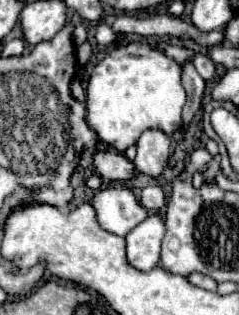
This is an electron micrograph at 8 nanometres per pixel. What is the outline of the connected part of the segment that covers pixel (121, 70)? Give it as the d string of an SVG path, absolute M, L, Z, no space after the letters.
M139 41L117 47L99 61L87 83L87 123L99 139L117 151L135 145L145 129L157 127L173 135L181 127L181 109L185 89L181 85L181 67L163 55L163 51Z

